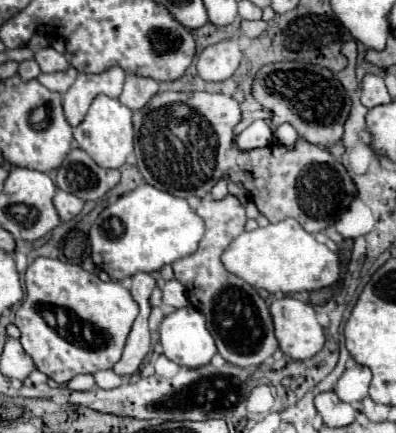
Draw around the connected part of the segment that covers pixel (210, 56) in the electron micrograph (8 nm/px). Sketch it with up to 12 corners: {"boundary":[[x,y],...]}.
{"boundary":[[235,40],[207,46],[197,60],[205,82],[233,76],[241,60]]}

